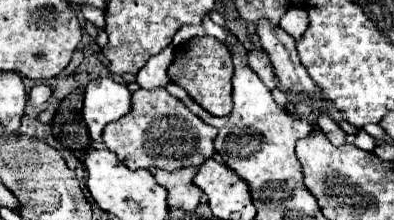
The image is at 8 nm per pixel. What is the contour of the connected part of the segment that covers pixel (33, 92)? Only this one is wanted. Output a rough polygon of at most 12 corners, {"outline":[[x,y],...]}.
{"outline":[[34,85],[28,93],[30,105],[46,103],[52,95],[48,85]]}

